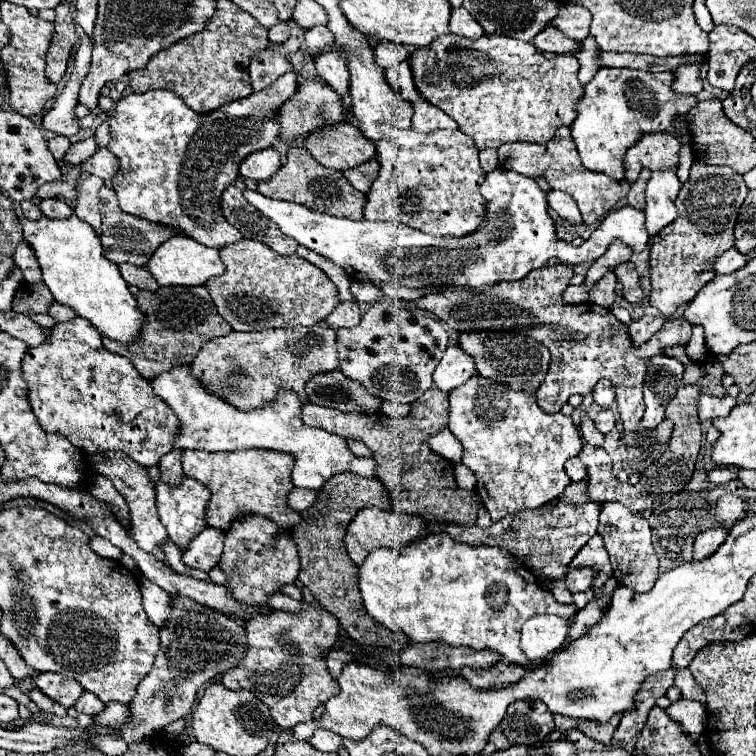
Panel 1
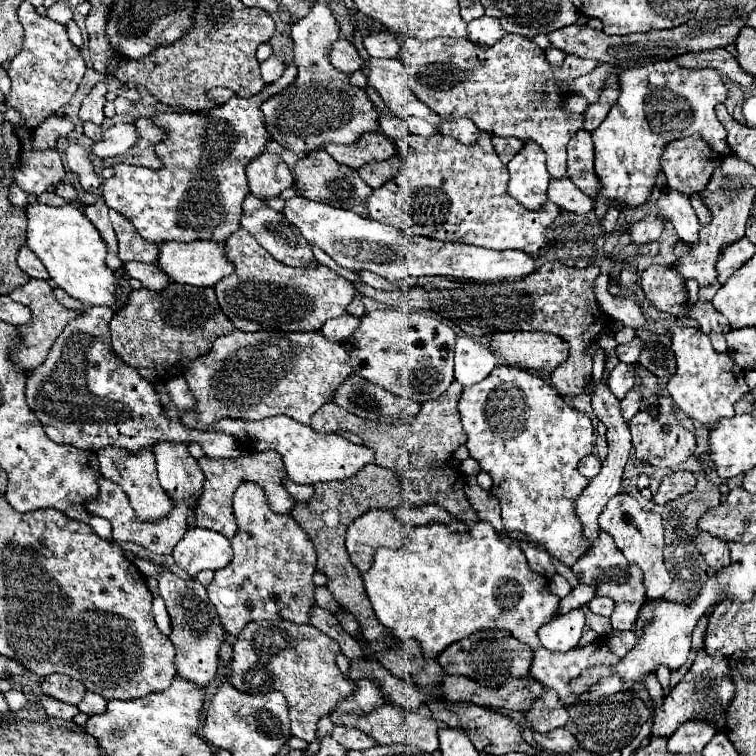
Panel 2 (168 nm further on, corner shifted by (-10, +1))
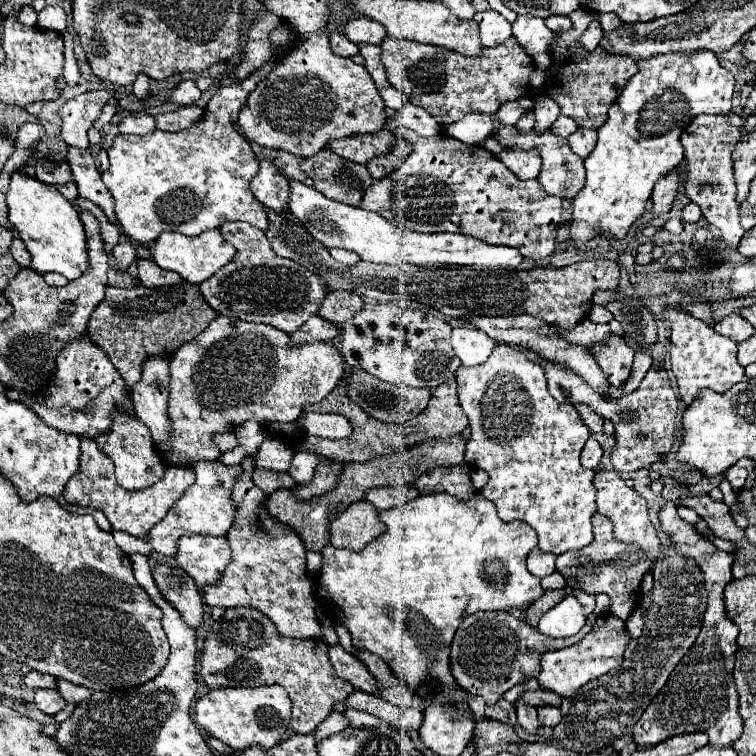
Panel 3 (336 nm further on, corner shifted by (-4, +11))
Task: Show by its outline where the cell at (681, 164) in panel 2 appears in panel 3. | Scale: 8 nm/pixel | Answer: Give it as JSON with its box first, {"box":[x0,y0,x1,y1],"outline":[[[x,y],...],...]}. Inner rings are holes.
{"box":[682,113,746,249],"outline":[[[736,113],[724,115],[696,115],[694,121],[684,129],[682,133],[682,145],[684,145],[684,157],[686,157],[686,179],[684,179],[684,193],[686,197],[696,203],[706,221],[720,229],[722,241],[728,243],[728,247],[736,249],[744,229],[740,225],[738,217],[738,203],[736,203],[736,183],[734,183],[734,167],[732,167],[732,151],[734,145],[742,137],[746,119],[742,119]]]}

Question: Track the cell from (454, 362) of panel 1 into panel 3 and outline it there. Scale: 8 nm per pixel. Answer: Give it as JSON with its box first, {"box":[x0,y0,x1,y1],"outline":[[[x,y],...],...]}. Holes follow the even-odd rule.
{"box":[452,327,496,367],"outline":[[[458,327],[452,331],[452,349],[454,349],[456,357],[460,357],[464,367],[484,363],[490,357],[494,347],[496,347],[496,341],[490,339],[480,329]]]}

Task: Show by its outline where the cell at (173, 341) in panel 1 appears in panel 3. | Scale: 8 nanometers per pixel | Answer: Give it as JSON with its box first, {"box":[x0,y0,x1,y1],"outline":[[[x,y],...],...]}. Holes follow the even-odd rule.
{"box":[88,283,214,387],"outline":[[[184,283],[162,289],[148,289],[144,285],[132,289],[106,287],[104,299],[90,317],[88,335],[108,355],[124,383],[132,387],[140,379],[142,363],[148,357],[170,359],[180,345],[200,335],[214,317],[214,309],[202,299],[198,285]]]}

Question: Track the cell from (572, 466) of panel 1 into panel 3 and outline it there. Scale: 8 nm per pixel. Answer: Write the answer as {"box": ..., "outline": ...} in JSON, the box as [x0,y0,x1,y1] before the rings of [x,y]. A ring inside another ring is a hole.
{"box":[582,437,602,469],"outline":[[[590,437],[590,441],[584,445],[582,449],[582,465],[588,467],[588,469],[596,469],[600,465],[600,459],[602,459],[602,447],[598,445],[596,439]]]}

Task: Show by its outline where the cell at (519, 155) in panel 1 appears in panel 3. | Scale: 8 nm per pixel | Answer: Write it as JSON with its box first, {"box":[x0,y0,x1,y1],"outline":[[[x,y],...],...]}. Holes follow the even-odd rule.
{"box":[570,129,598,157],"outline":[[[576,129],[570,137],[570,147],[576,155],[580,157],[588,157],[598,141],[598,135],[596,135],[596,129]]]}

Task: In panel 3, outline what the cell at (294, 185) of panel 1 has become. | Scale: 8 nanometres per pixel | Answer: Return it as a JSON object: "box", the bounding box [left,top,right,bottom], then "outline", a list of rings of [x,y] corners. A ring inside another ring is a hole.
{"box":[300,149,374,207],"outline":[[[330,149],[302,159],[300,169],[314,181],[314,187],[322,195],[354,207],[360,205],[364,191],[374,183],[366,165],[346,161]]]}

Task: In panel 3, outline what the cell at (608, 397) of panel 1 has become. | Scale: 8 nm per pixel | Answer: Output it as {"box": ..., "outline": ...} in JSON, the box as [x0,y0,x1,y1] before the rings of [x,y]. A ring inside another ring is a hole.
{"box":[590,333,634,387],"outline":[[[610,333],[604,343],[592,345],[590,353],[612,387],[622,387],[626,383],[632,369],[634,347],[624,337]]]}

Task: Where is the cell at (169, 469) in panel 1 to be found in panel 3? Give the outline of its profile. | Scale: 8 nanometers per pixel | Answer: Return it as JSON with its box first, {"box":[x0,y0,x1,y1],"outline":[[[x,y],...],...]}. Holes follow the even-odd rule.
{"box":[154,315,344,467],"outline":[[[218,315],[196,339],[178,347],[170,359],[170,441],[156,445],[154,449],[166,467],[192,467],[198,461],[218,461],[222,455],[214,443],[218,433],[234,431],[234,427],[248,419],[260,423],[296,421],[306,403],[320,403],[338,385],[338,381],[344,377],[344,367],[344,357],[330,343],[316,341],[308,345],[296,345],[290,341],[290,335],[272,329],[270,325],[246,323]]]}

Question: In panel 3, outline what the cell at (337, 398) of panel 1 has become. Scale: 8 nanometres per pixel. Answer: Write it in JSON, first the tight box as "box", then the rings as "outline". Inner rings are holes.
{"box":[348,371,432,423],"outline":[[[354,371],[352,377],[350,377],[348,395],[370,417],[374,417],[378,421],[384,421],[384,423],[406,423],[406,421],[414,419],[416,415],[420,415],[426,409],[432,393],[428,389],[416,389],[416,387],[408,387],[408,385],[386,383],[386,381],[380,381],[380,379],[376,379],[374,375],[370,375],[366,371]]]}

